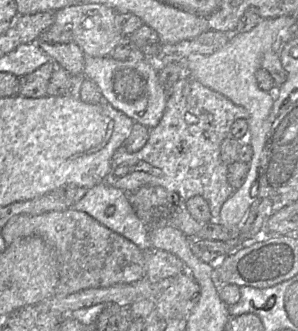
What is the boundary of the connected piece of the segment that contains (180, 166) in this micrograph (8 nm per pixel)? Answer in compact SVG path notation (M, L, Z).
M184 74L172 87L167 98L163 117L159 124L150 129L147 143L137 152L128 152L122 145L113 154L111 167L102 182L118 188L124 192L133 192L143 186L160 186L167 191L174 192L184 201L194 197L203 197L210 208L212 219L218 221L221 208L225 201L234 193L235 189L228 182L228 165L220 155L221 143L231 137L231 126L237 119L248 121L248 111L222 94L204 86L188 74Z

